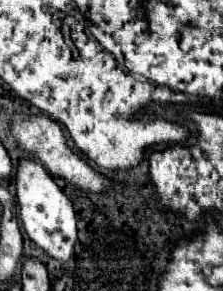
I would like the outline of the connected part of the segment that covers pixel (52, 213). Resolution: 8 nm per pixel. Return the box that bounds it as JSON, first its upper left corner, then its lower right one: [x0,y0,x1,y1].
[16,160,78,262]

